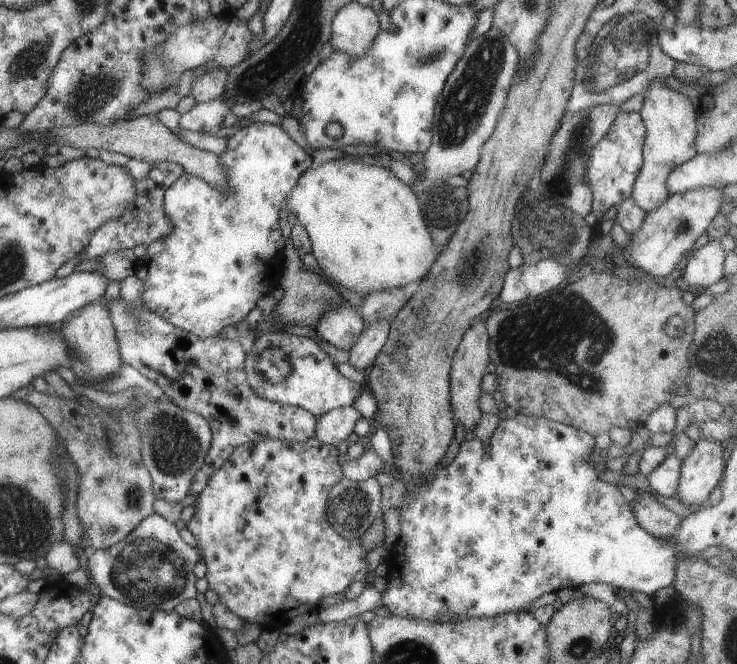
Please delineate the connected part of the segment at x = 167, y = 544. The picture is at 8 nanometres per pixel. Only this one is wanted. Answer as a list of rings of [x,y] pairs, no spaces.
[[[156,513],[145,517],[122,541],[87,553],[89,577],[106,597],[134,609],[170,611],[177,603],[195,596],[193,567],[200,558],[187,545],[175,525]]]

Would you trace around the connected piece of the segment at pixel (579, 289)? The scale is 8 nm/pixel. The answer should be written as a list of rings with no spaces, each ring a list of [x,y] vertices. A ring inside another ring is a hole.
[[[593,270],[591,274],[581,276],[573,284],[567,284],[563,290],[553,292],[547,298],[530,300],[527,304],[520,302],[519,306],[515,306],[515,308],[493,312],[484,325],[488,334],[488,360],[495,364],[493,374],[498,380],[497,390],[501,392],[502,400],[507,406],[514,408],[517,413],[557,421],[586,432],[592,437],[607,433],[609,428],[615,428],[615,426],[631,430],[643,425],[654,408],[657,408],[660,404],[669,403],[671,397],[675,395],[675,390],[686,384],[686,376],[688,375],[687,353],[694,331],[694,313],[696,309],[683,303],[681,299],[682,287],[679,284],[669,284],[669,286],[665,286],[665,284],[667,283],[659,286],[659,284],[640,282],[639,280],[627,282],[627,280],[618,278],[610,271]],[[670,316],[680,316],[684,320],[684,334],[681,337],[670,338],[663,332],[665,320]]]

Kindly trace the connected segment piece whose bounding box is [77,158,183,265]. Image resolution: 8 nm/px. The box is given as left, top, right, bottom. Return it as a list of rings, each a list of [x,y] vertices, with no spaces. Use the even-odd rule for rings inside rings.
[[[131,158],[125,162],[123,167],[133,179],[136,197],[117,220],[107,221],[91,235],[85,248],[82,248],[79,253],[77,265],[83,260],[95,260],[95,258],[102,257],[106,252],[132,249],[137,244],[148,245],[151,241],[171,232],[172,224],[163,212],[162,198],[166,188],[169,188],[179,178],[183,172],[182,168],[178,164],[168,161],[148,163],[143,159]]]

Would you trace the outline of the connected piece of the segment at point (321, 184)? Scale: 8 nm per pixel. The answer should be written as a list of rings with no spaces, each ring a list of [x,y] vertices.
[[[329,161],[315,169],[307,168],[307,170],[299,175],[299,178],[295,181],[295,184],[291,187],[290,192],[286,196],[285,201],[287,202],[287,211],[293,212],[298,222],[305,228],[310,238],[310,253],[314,256],[315,262],[317,262],[323,277],[325,276],[328,279],[327,282],[329,282],[331,286],[341,286],[341,288],[347,288],[347,290],[359,292],[359,294],[362,295],[390,288],[399,289],[405,286],[405,284],[409,284],[409,282],[421,280],[427,274],[428,268],[438,257],[438,249],[435,247],[432,236],[421,216],[416,193],[412,191],[410,186],[400,181],[397,176],[385,167]]]

